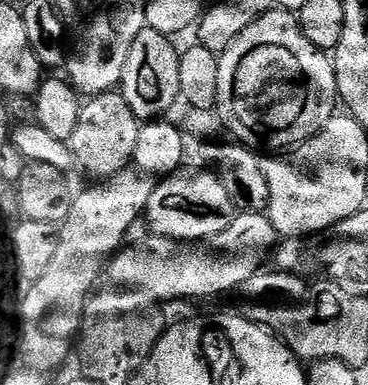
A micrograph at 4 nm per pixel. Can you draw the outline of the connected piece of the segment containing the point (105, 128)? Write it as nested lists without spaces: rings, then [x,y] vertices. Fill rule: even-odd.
[[[109,92],[89,97],[83,103],[78,128],[74,128],[74,136],[70,143],[79,169],[84,169],[92,180],[113,178],[130,164],[138,148],[141,129],[141,119],[134,116],[130,104],[126,104],[123,93]]]

